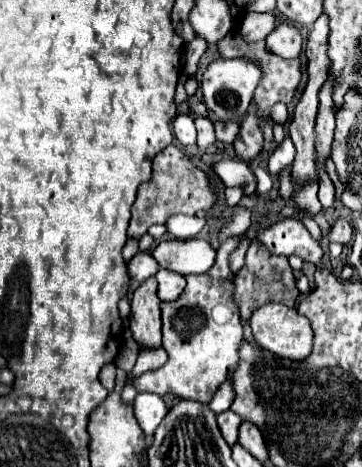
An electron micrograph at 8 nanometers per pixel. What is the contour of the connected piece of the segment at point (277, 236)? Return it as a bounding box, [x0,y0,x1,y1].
[256,219,324,263]

